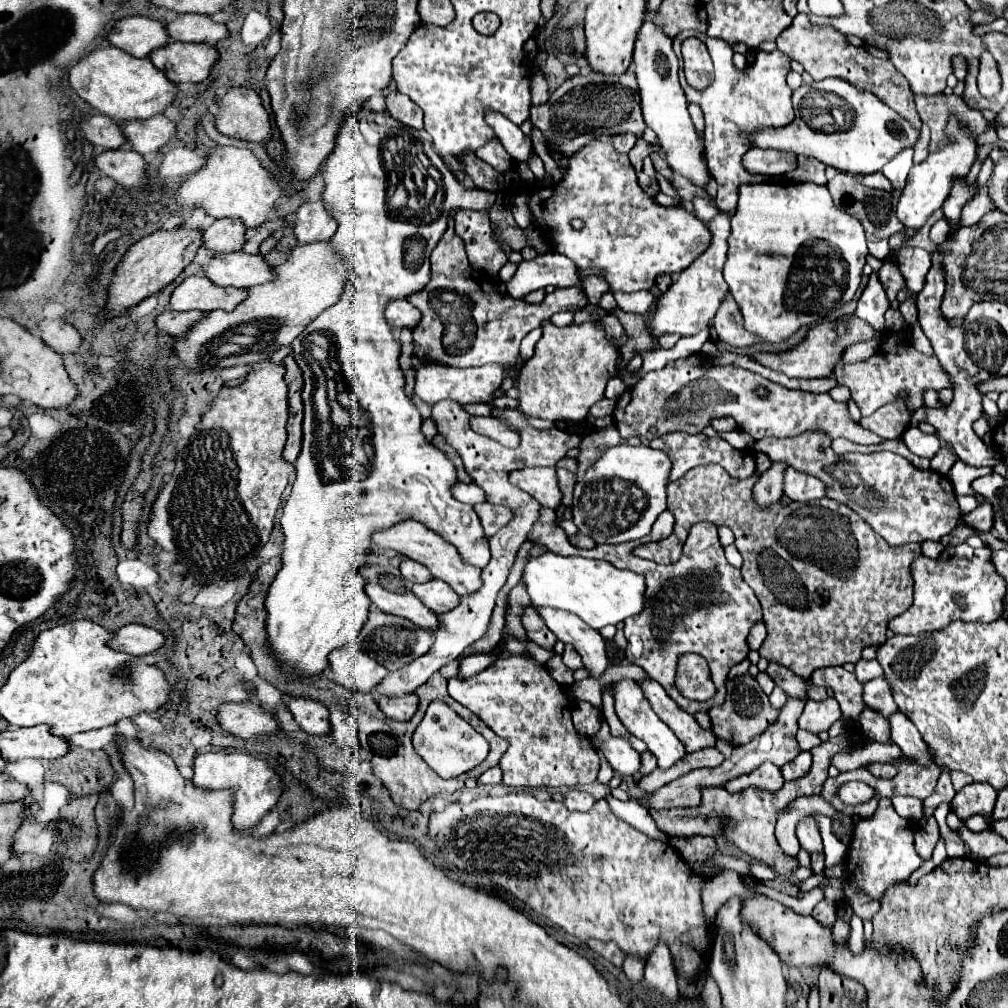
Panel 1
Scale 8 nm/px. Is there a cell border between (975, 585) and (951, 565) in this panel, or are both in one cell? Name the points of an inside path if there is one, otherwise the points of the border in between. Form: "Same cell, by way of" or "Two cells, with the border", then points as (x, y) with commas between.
Same cell, by way of (956, 588)

